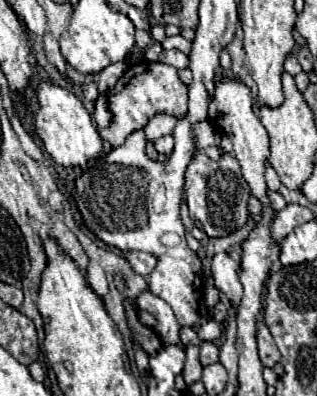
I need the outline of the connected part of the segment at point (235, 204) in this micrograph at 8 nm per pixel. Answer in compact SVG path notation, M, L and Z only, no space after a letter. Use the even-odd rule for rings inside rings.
M197 152L185 174L185 196L189 212L195 218L195 224L203 228L211 238L229 236L249 220L247 202L251 198L251 192L249 184L245 184L241 176L241 166L237 164L237 158L233 154L223 154L219 162L213 162L207 158L207 154Z

